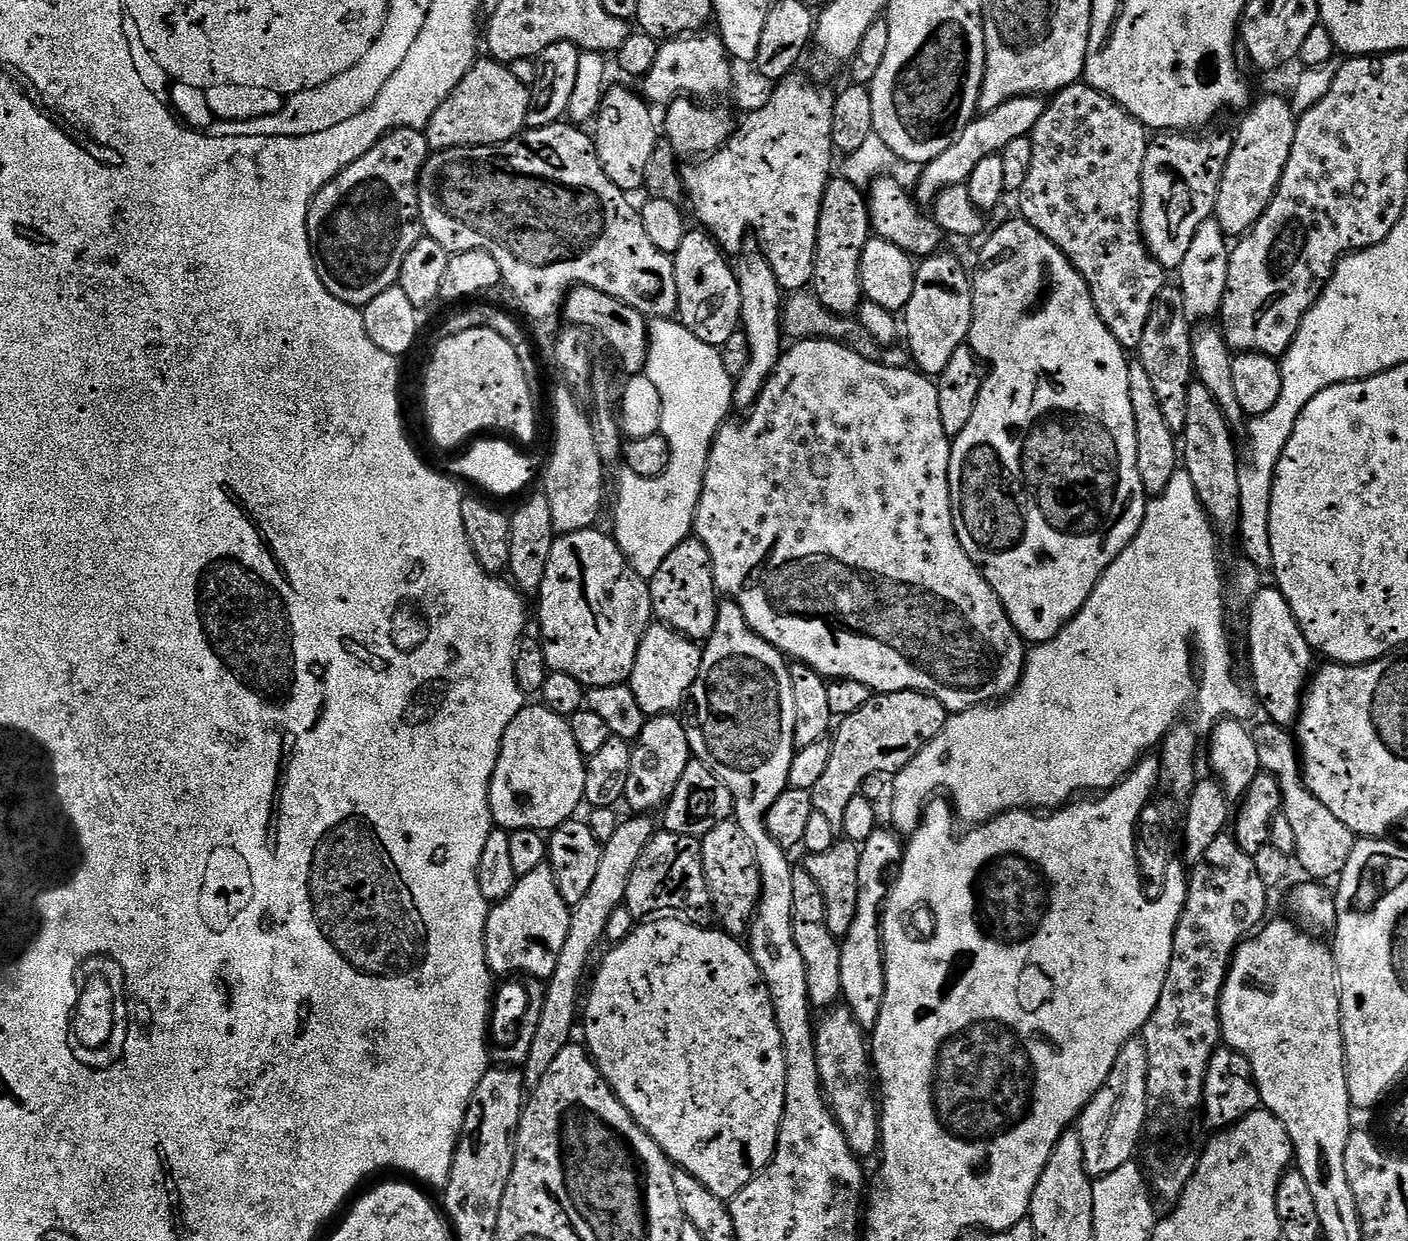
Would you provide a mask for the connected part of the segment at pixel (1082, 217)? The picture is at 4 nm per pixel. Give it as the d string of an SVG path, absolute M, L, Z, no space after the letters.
M1087 82L1060 89L1051 100L1038 126L1030 133L1034 158L1030 174L1026 174L1026 182L1018 193L1019 215L1050 238L1080 271L1102 322L1116 341L1125 350L1139 349L1150 310L1166 287L1166 270L1148 253L1144 235L1140 233L1142 166L1150 143L1149 129L1138 123L1121 104L1114 103Z

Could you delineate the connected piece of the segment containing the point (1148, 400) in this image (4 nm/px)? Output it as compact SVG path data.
M1139 362L1129 363L1128 381L1130 382L1130 402L1134 406L1134 426L1136 427L1136 437L1138 438L1138 462L1136 468L1142 478L1142 486L1149 497L1160 496L1170 486L1170 480L1178 470L1178 465L1182 460L1182 452L1178 447L1178 436L1166 426L1166 417L1162 415L1162 406L1158 406L1158 394L1154 394L1154 386L1150 382L1150 374L1146 374L1144 367Z

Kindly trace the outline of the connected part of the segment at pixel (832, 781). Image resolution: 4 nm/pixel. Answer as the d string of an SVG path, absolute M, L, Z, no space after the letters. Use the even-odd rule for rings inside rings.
M920 690L873 695L860 712L839 721L840 729L838 724L836 736L834 732L831 737L832 753L830 762L826 762L826 774L822 774L815 788L811 789L813 809L826 814L832 824L843 825L850 798L858 795L863 789L860 787L875 772L899 772L943 730L950 715L949 709L944 709L938 697L916 691Z

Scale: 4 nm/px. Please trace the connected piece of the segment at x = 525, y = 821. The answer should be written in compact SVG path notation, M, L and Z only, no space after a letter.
M529 703L516 715L514 722L506 726L506 734L502 738L500 757L492 775L490 788L493 821L504 830L551 830L577 815L576 807L585 803L585 790L586 757L578 750L578 742L574 742L571 723L554 710L545 708L543 703Z

